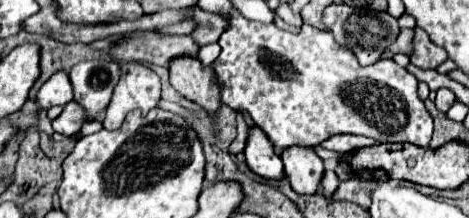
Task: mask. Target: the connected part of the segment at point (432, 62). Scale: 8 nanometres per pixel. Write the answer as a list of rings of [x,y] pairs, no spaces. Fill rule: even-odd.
[[[416,30],[414,36],[414,54],[410,56],[410,62],[418,68],[436,68],[438,64],[442,64],[448,58],[448,54],[432,44],[430,36],[424,30]]]

